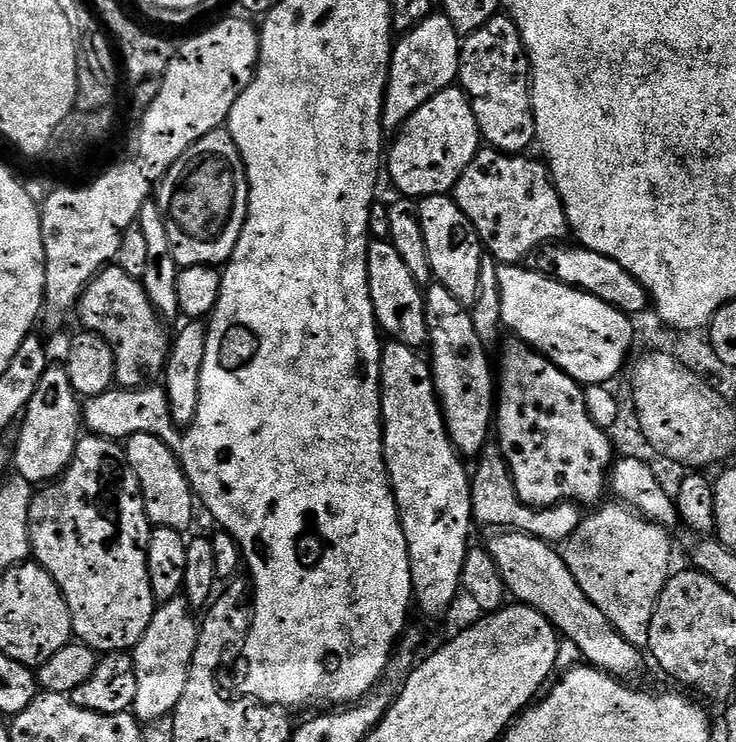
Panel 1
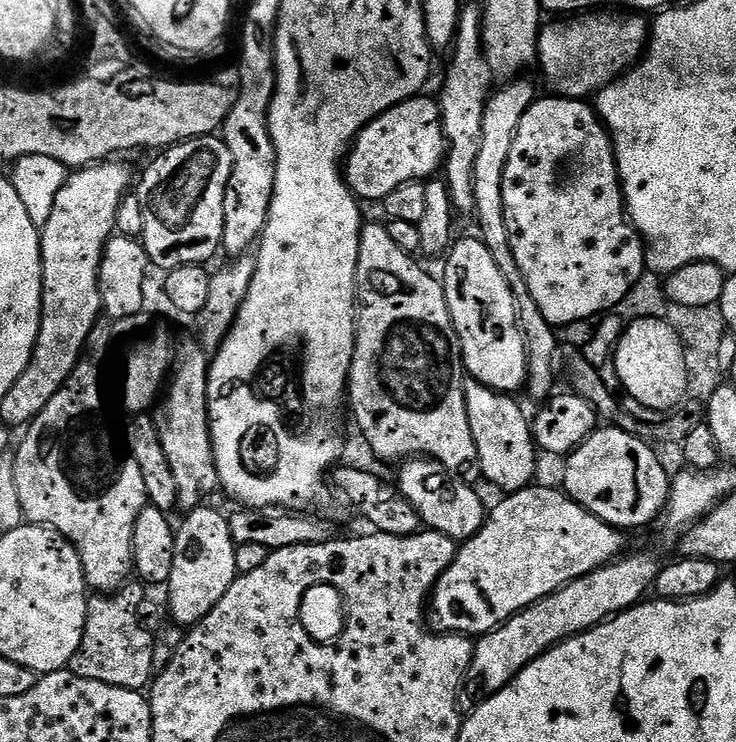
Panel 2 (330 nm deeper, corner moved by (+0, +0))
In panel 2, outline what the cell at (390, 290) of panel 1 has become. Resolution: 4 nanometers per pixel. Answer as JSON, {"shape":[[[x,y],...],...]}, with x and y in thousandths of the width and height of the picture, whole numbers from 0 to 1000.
{"shape":[[[636,509],[632,511],[633,526],[633,563],[639,563],[639,585],[644,585],[644,601],[647,602],[647,625],[652,636],[674,658],[681,658],[681,664],[694,666],[719,656],[728,642],[728,615],[731,605],[728,594],[723,590],[723,573],[719,562],[712,562],[707,544],[700,532],[688,528],[673,528],[670,523],[662,523],[655,515]]]}

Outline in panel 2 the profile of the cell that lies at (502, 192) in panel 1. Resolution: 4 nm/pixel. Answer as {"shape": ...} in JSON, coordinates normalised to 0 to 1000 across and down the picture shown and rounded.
{"shape":[[[749,127],[735,128],[715,148],[709,164],[704,170],[704,181],[698,186],[698,197],[693,202],[693,218],[688,218],[688,235],[682,240],[682,278],[688,283],[688,310],[693,315],[693,337],[698,337],[698,353],[704,353],[704,364],[709,364],[709,375],[715,375],[715,385],[720,385],[720,396],[726,407],[731,407],[731,418],[751,439],[779,437],[787,431],[802,431],[837,414],[845,402],[872,375],[878,364],[875,354],[875,322],[859,305],[853,295],[853,283],[848,267],[848,253],[842,248],[842,230],[837,222],[837,205],[832,199],[832,186],[825,171],[818,166],[815,152],[798,133],[779,132]]]}

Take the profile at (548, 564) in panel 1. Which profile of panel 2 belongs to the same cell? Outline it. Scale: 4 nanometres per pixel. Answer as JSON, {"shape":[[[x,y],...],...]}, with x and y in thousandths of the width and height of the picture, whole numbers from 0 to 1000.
{"shape":[[[556,617],[542,627],[543,652],[541,662],[568,687],[572,702],[586,716],[606,720],[614,728],[629,730],[649,720],[658,708],[660,679],[636,652],[618,647],[615,637],[602,625],[594,625],[586,617]]]}

